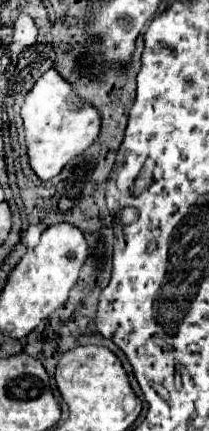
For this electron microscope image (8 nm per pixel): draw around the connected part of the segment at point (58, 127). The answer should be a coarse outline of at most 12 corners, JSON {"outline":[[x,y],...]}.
{"outline":[[50,68],[28,92],[30,166],[52,180],[92,146],[98,108]]}

